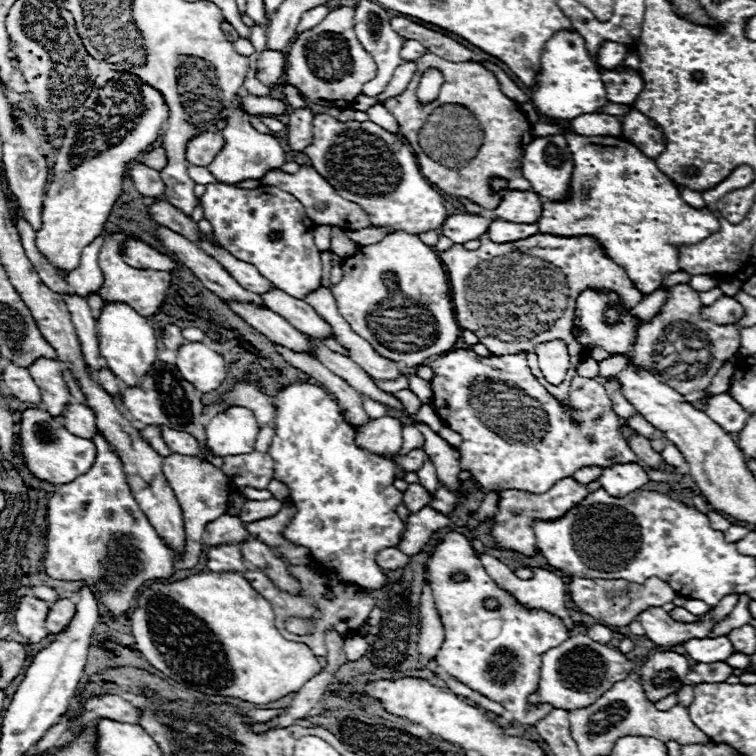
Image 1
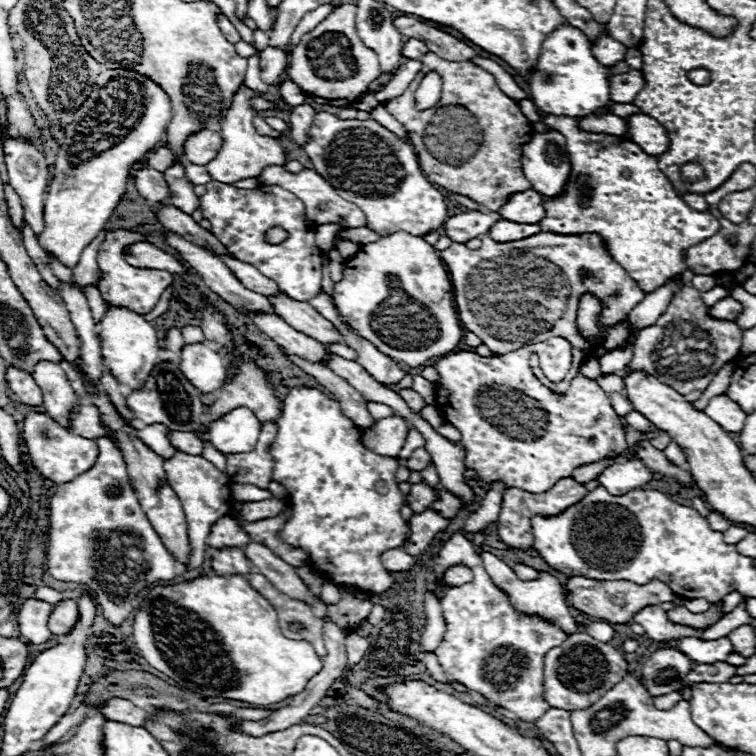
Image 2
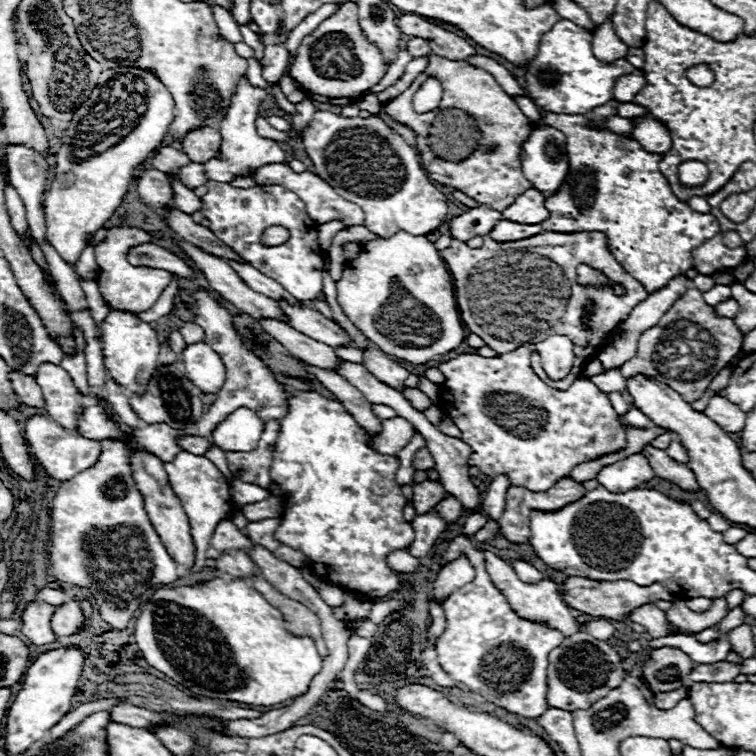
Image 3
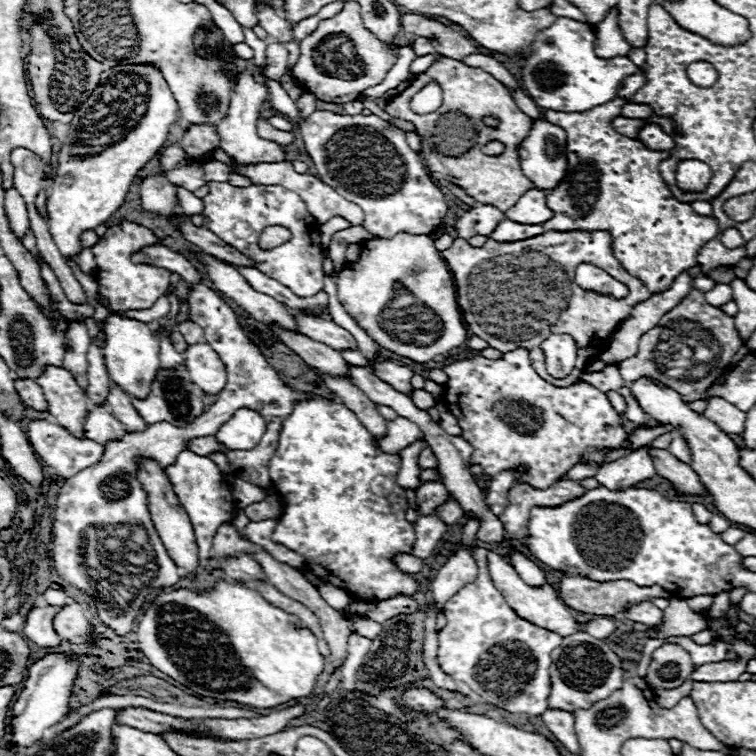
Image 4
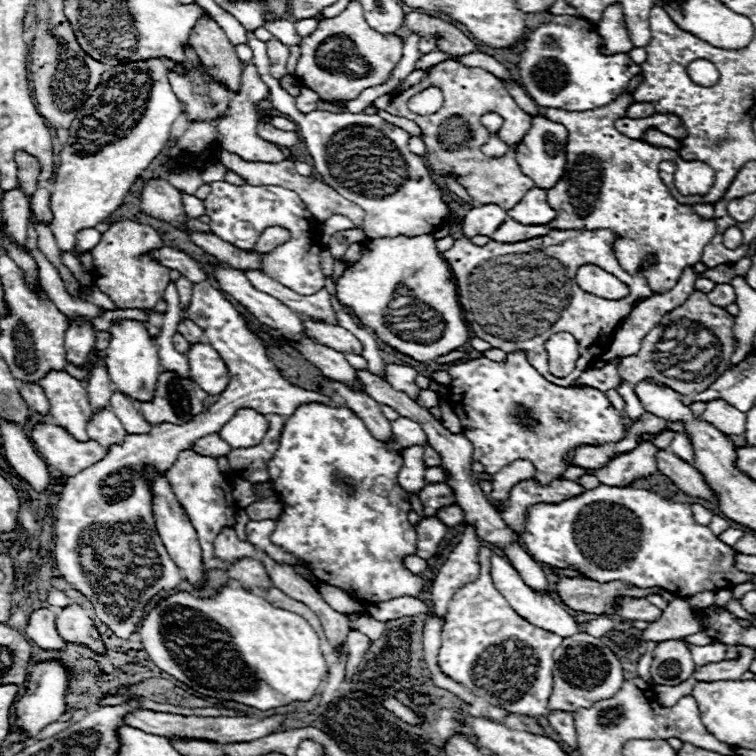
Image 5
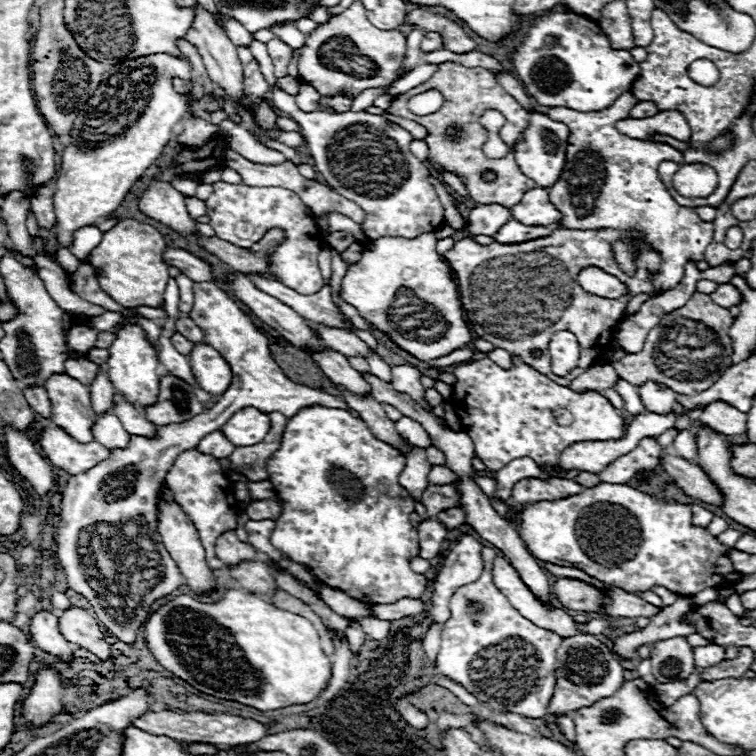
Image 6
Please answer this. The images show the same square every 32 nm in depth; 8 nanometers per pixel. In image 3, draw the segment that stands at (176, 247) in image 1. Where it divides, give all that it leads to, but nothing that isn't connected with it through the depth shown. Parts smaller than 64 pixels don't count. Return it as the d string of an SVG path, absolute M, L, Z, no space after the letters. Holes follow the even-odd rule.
M182 242L182 250L184 250L186 256L194 262L194 268L204 274L204 278L206 278L208 284L210 284L210 288L212 288L214 292L218 292L224 300L232 302L236 308L240 308L242 312L250 314L250 316L256 318L256 320L258 320L258 318L276 318L276 320L282 320L282 322L290 324L290 320L288 320L286 314L280 310L280 306L278 306L278 302L276 302L274 298L264 296L264 294L254 292L252 288L248 288L248 286L242 282L242 278L240 278L224 260L220 260L220 258L216 258L216 256L204 252L204 250L200 250L198 246L194 246L194 244L190 244L190 242Z

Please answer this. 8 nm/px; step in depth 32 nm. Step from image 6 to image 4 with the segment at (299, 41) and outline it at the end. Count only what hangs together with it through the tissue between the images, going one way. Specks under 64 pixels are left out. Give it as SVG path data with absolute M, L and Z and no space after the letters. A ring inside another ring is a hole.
M262 6L258 10L258 18L260 18L260 26L272 36L276 38L278 42L286 44L290 42L294 36L292 36L292 24L284 18L284 14L280 10L272 10L272 8L266 8Z

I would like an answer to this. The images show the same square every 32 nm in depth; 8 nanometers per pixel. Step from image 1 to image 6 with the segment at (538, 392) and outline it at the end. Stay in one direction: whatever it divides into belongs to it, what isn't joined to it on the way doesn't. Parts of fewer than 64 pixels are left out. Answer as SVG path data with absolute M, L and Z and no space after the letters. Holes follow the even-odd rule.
M484 358L484 360L456 364L450 368L450 372L456 376L456 384L454 384L454 402L456 404L454 404L454 408L460 416L464 430L474 440L474 448L476 448L474 454L492 472L498 472L508 462L512 462L516 458L524 458L524 456L530 456L532 460L536 460L536 464L540 468L542 468L542 464L556 466L558 454L574 442L580 442L580 440L620 440L624 436L622 416L602 394L572 392L568 386L560 386L560 384L552 382L548 376L540 374L538 370L530 368L528 364L524 364L520 360L514 360L514 368L510 368L510 370L504 370L498 364L494 364L492 360ZM532 406L540 408L540 412L524 412ZM556 416L566 416L566 420L562 422Z

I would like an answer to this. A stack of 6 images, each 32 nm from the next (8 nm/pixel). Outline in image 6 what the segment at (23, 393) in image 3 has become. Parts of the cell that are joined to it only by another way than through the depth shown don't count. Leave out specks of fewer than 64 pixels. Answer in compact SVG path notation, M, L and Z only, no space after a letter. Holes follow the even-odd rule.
M38 386L36 388L24 388L24 396L36 414L40 414L44 418L52 416L52 404L50 404L50 398L48 398L44 388L38 388Z

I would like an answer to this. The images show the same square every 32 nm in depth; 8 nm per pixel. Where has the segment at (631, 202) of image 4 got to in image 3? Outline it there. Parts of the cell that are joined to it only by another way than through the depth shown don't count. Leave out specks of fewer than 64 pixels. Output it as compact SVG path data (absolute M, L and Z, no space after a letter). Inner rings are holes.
M612 100L586 116L542 112L542 122L566 134L570 164L562 188L546 198L550 218L542 222L542 228L548 232L604 232L610 252L622 268L636 280L642 280L646 292L656 292L674 276L692 268L692 250L716 236L720 226L712 214L698 214L672 194L670 184L658 170L662 154L646 152L632 138L592 126L616 116L620 104Z

